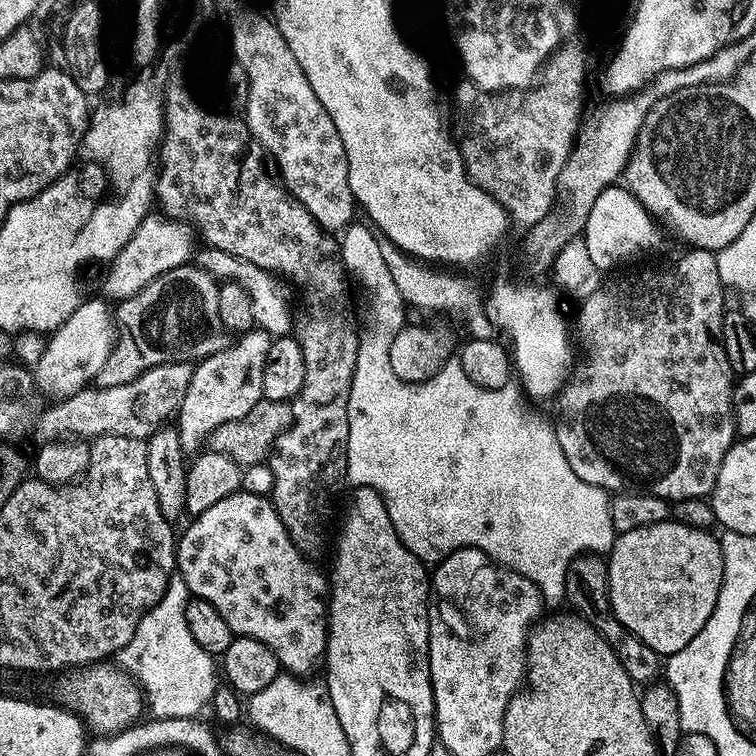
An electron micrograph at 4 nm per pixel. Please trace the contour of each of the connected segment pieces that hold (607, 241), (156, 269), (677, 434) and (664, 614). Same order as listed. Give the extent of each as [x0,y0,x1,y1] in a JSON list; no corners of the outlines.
[[582,186,658,270],[103,214,194,302],[554,247,738,502],[607,518,724,658]]

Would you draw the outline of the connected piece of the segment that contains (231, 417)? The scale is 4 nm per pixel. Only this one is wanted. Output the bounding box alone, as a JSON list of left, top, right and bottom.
[178,327,273,453]

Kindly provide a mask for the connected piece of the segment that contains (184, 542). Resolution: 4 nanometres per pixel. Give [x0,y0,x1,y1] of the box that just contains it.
[176,490,329,674]

